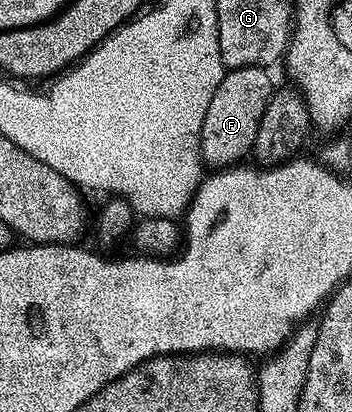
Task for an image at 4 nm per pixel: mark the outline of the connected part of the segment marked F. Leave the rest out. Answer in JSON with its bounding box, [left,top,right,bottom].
[202,67,276,168]

